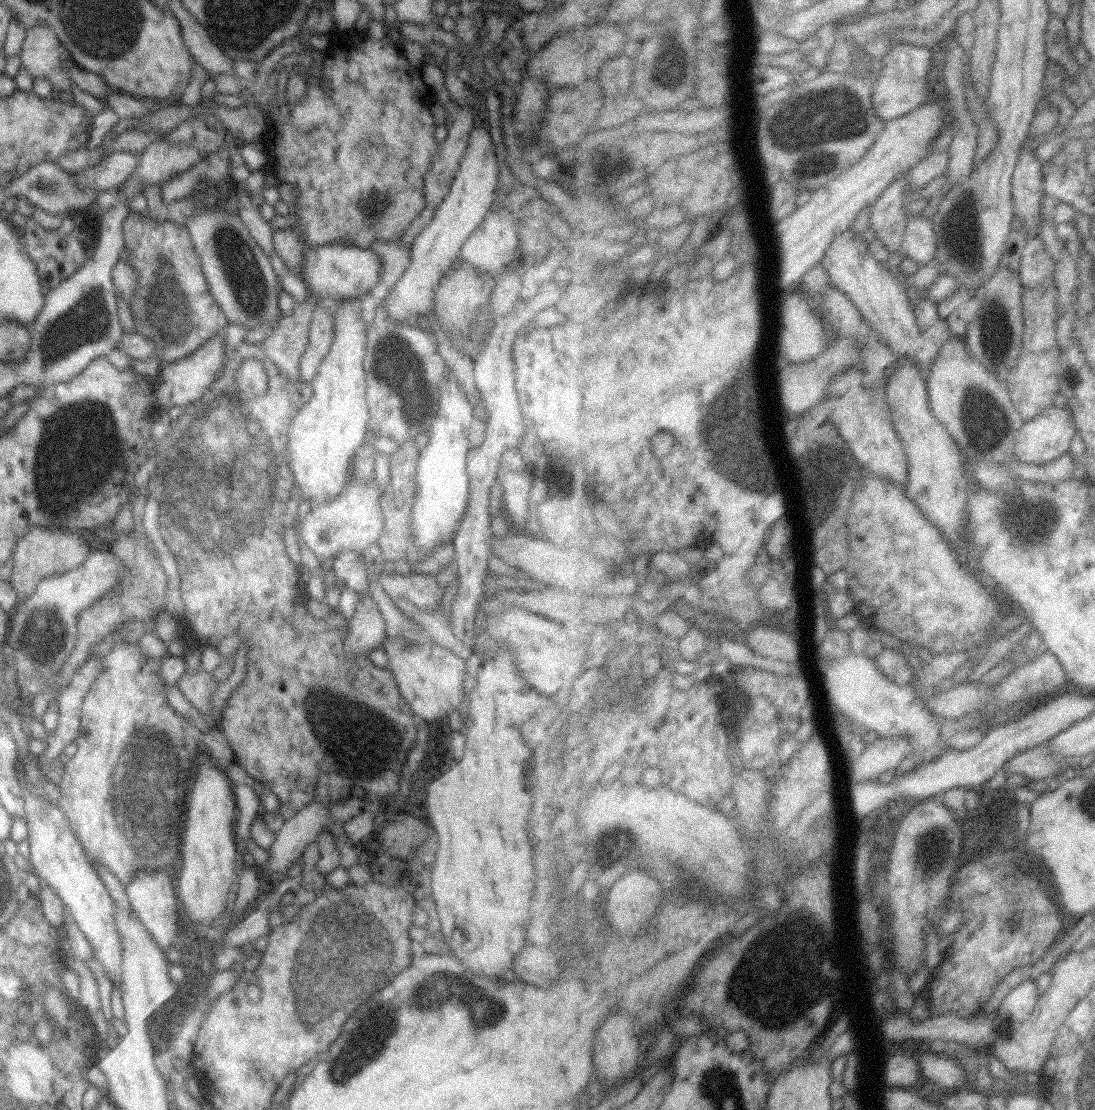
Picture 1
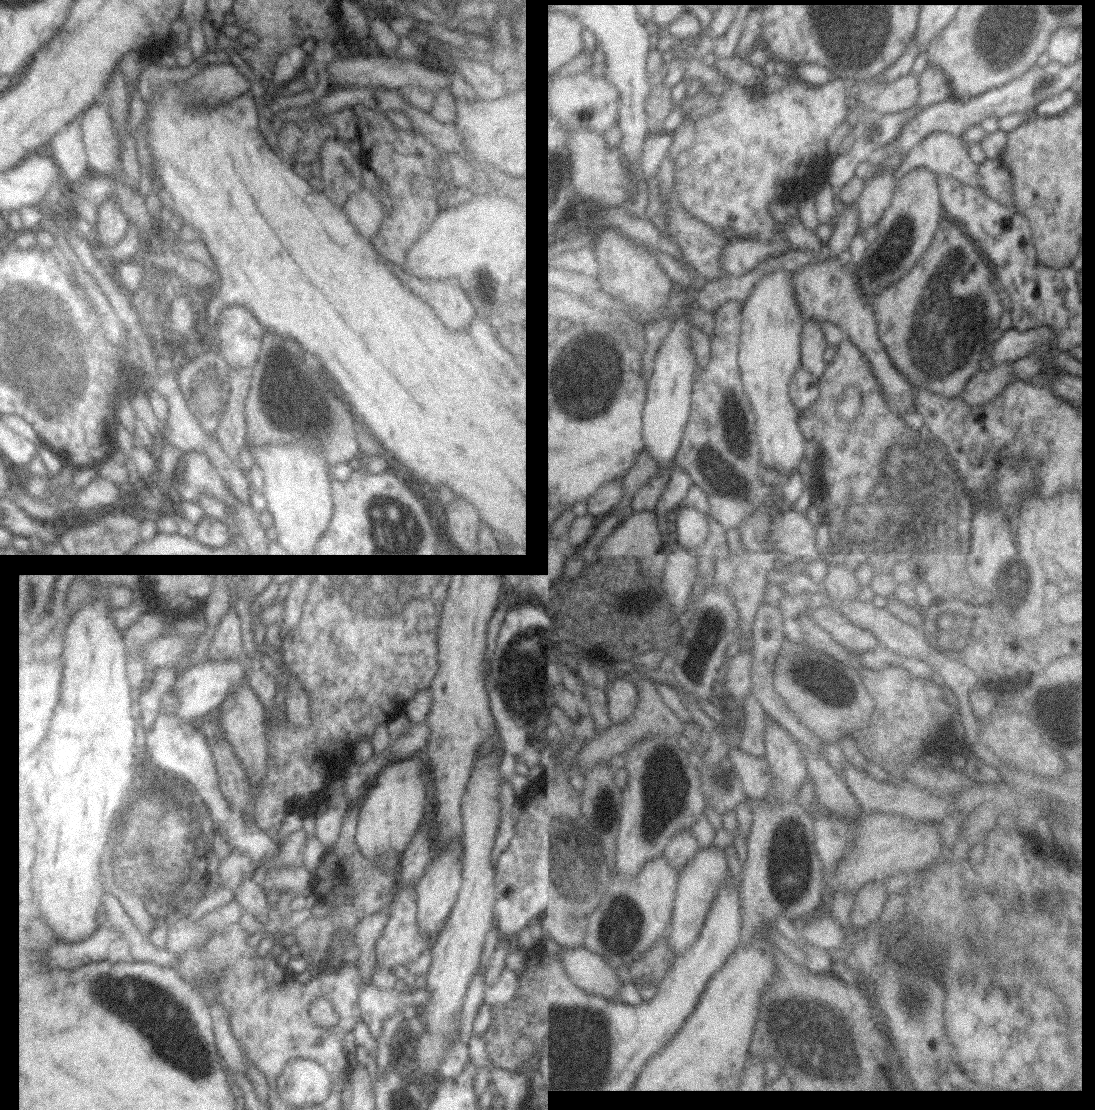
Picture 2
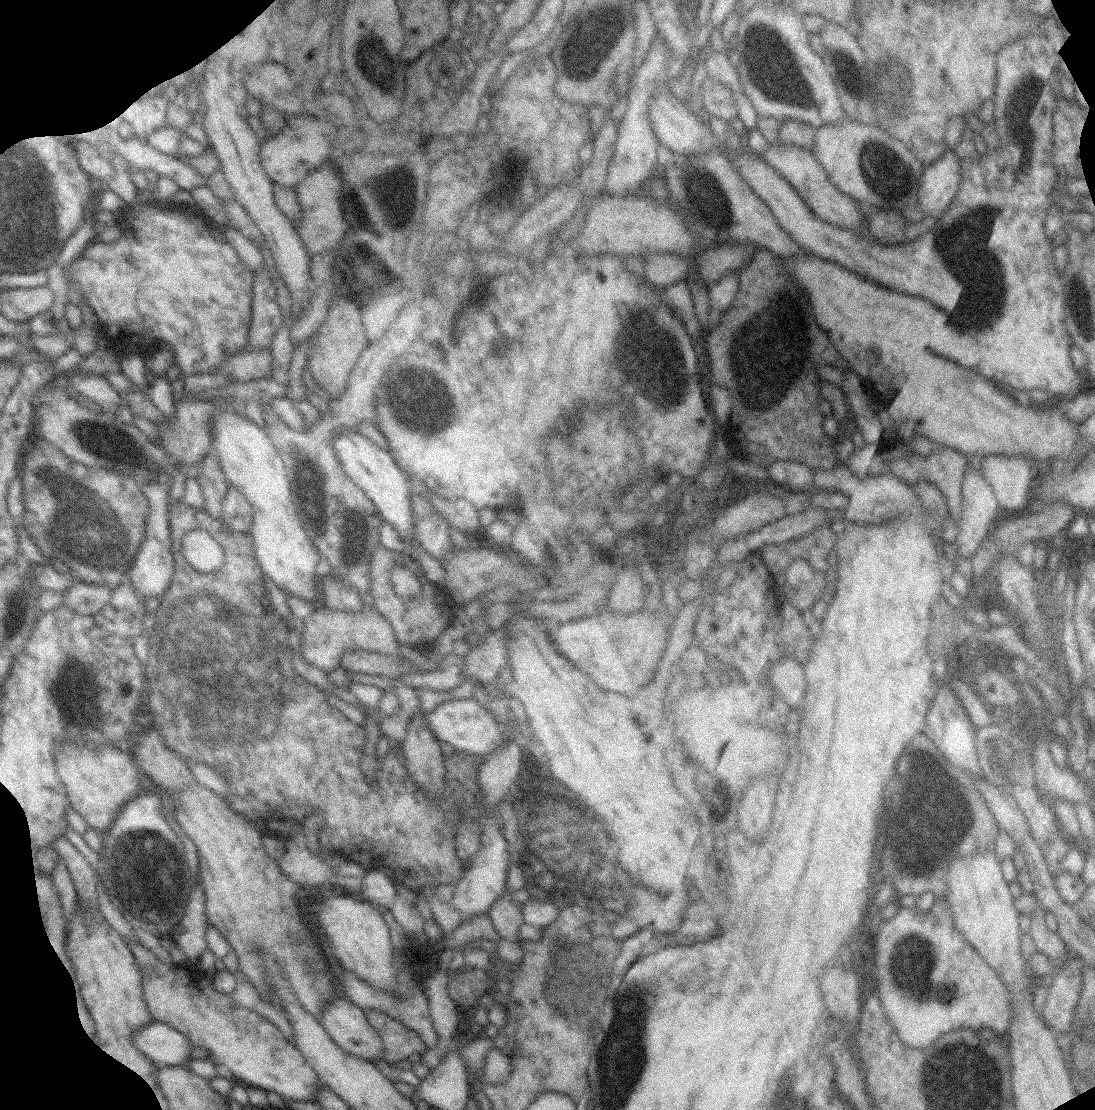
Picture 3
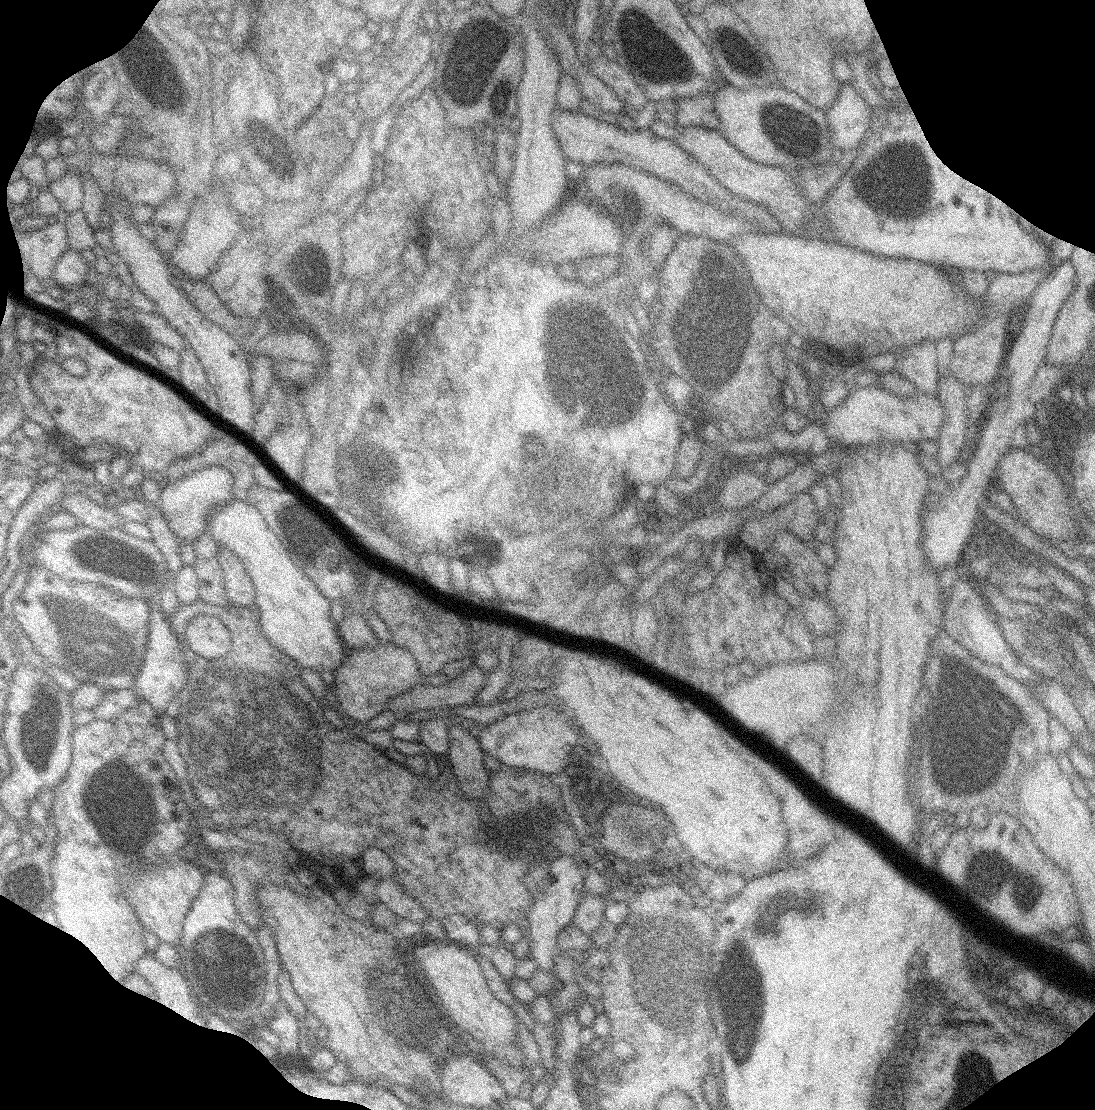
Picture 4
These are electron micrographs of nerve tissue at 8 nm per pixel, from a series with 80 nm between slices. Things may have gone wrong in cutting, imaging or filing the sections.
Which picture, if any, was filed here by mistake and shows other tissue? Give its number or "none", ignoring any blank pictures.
none

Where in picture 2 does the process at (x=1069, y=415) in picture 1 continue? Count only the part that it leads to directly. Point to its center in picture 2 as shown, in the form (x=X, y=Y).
(x=585, y=969)

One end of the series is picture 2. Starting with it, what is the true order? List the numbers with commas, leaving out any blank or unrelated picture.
2, 3, 4, 1

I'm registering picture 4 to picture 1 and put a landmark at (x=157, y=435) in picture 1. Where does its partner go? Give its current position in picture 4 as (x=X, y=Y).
(x=174, y=741)

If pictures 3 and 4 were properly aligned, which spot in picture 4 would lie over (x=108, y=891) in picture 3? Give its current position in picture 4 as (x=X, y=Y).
(x=193, y=994)

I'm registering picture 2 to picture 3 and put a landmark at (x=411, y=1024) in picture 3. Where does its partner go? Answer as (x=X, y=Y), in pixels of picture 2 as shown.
(x=380, y=932)

